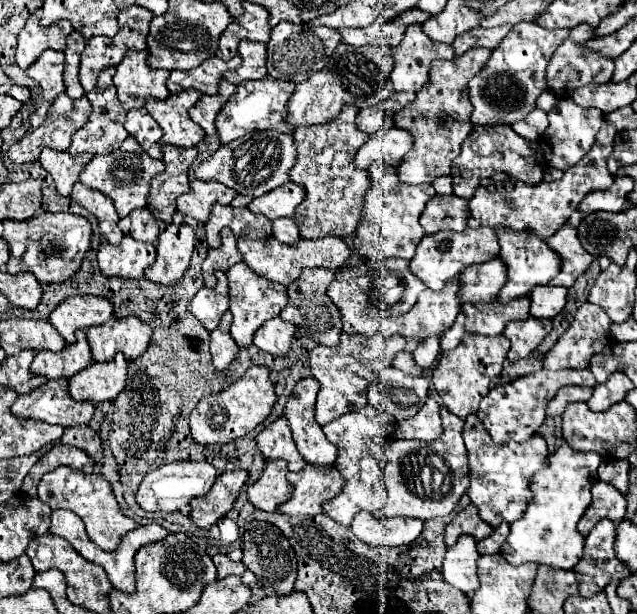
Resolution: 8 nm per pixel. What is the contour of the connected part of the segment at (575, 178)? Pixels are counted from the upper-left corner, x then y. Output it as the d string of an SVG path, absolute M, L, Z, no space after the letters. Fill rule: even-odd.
M604 124L596 136L596 142L592 150L570 170L564 172L564 176L556 182L542 182L542 186L526 186L524 182L514 182L514 190L508 192L504 188L498 188L496 192L488 192L488 188L480 186L470 200L470 228L480 228L488 226L492 230L496 228L506 228L514 232L530 230L540 238L550 238L560 226L568 222L572 212L576 212L578 202L592 190L602 190L610 188L614 184L612 174L606 170L606 158L612 152L616 138L616 130L612 124Z

